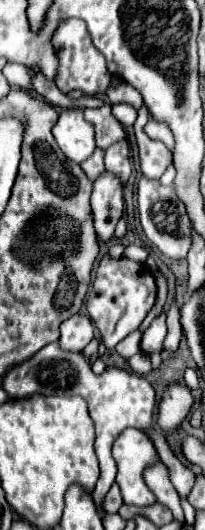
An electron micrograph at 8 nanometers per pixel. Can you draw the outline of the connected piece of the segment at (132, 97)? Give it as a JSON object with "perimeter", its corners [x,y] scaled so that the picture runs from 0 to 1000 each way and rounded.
{"perimeter":[[[585,157],[556,164],[532,164],[517,177],[541,196],[624,194],[654,204],[688,204],[698,185],[688,177],[624,157]]]}

